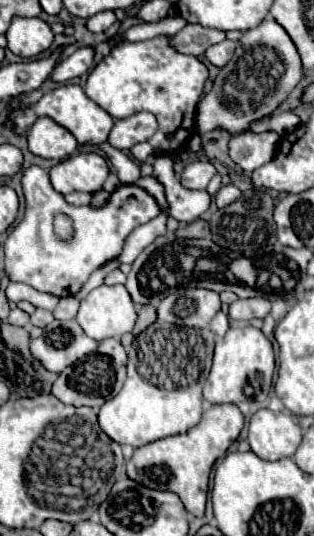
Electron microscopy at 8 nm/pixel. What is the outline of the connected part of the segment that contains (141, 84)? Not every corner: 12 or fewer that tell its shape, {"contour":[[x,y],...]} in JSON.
{"contour":[[170,37],[122,41],[84,93],[160,125],[134,161],[186,151],[208,69]]}

